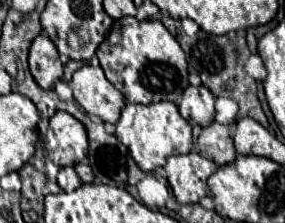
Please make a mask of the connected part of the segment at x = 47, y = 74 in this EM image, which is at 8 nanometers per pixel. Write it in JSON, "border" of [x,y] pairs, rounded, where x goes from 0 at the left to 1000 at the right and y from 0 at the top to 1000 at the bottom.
{"border":[[[137,152],[102,215],[102,305],[130,377],[158,404],[179,404],[186,377],[221,341],[207,233],[158,152]]]}

